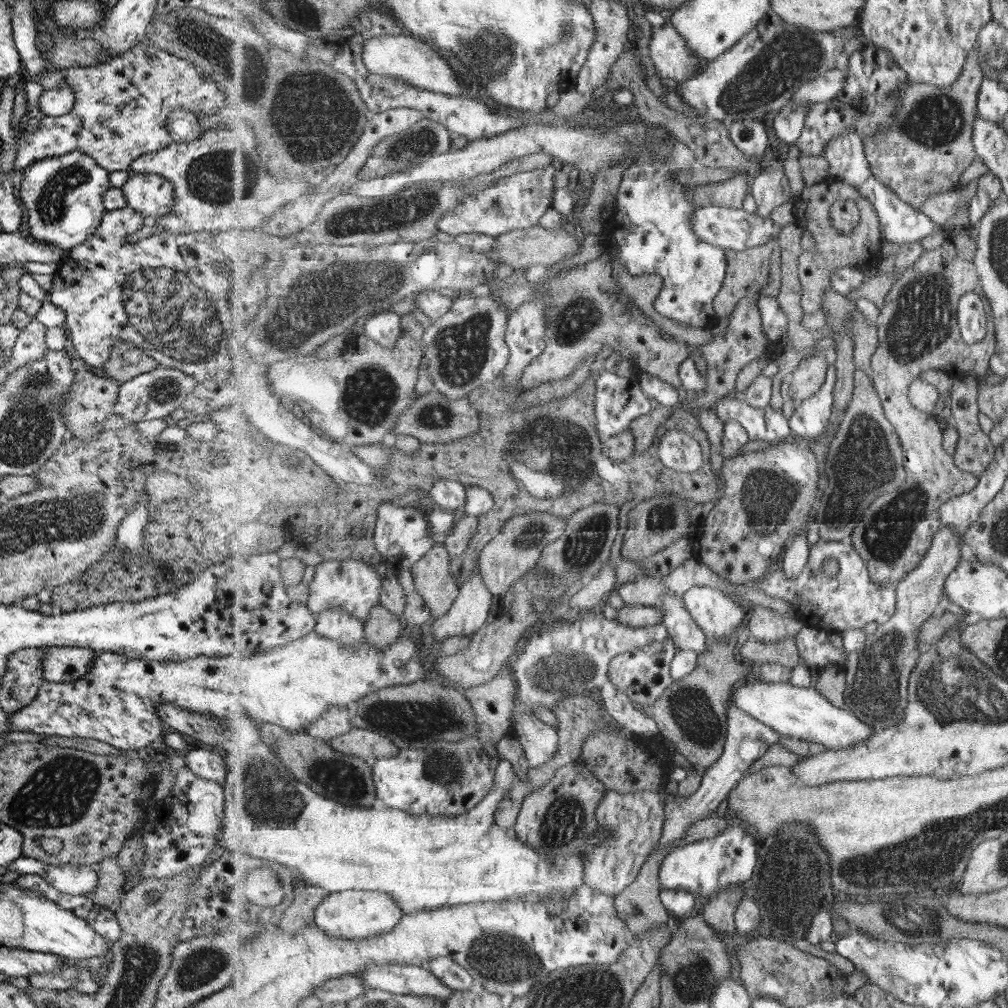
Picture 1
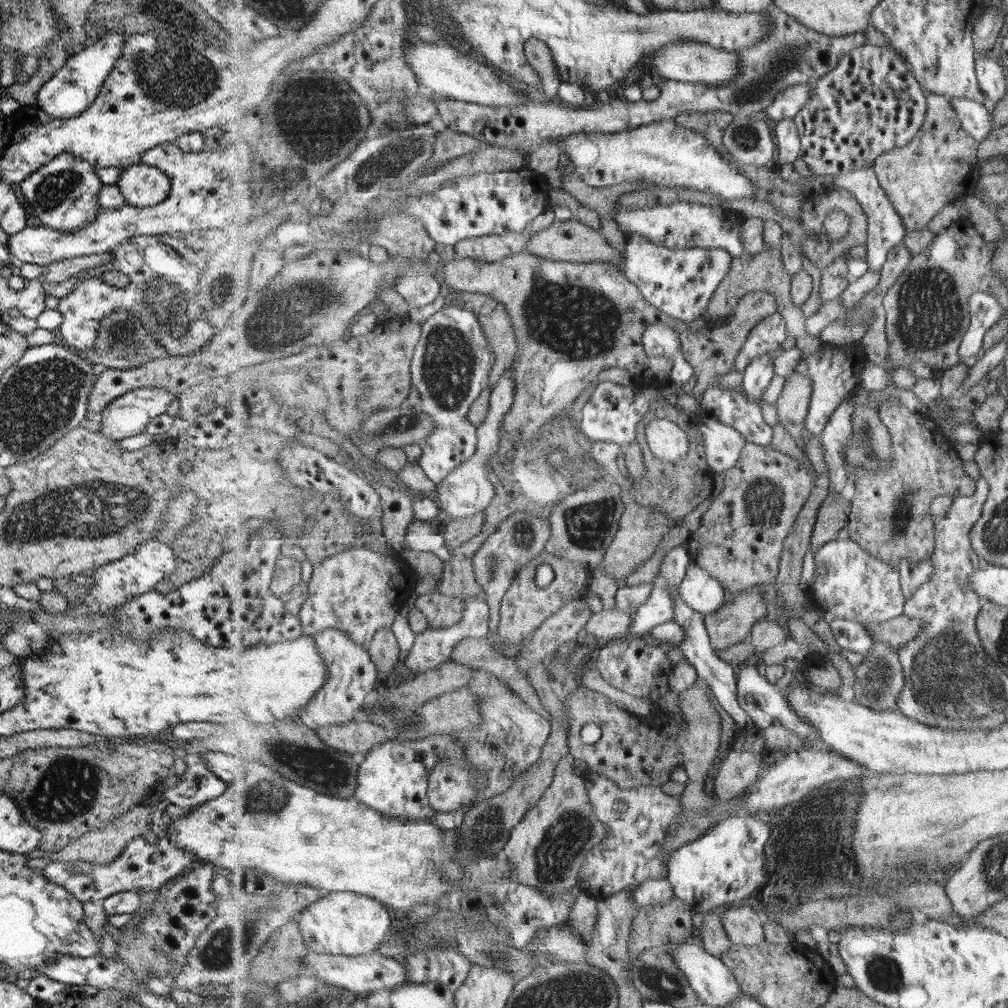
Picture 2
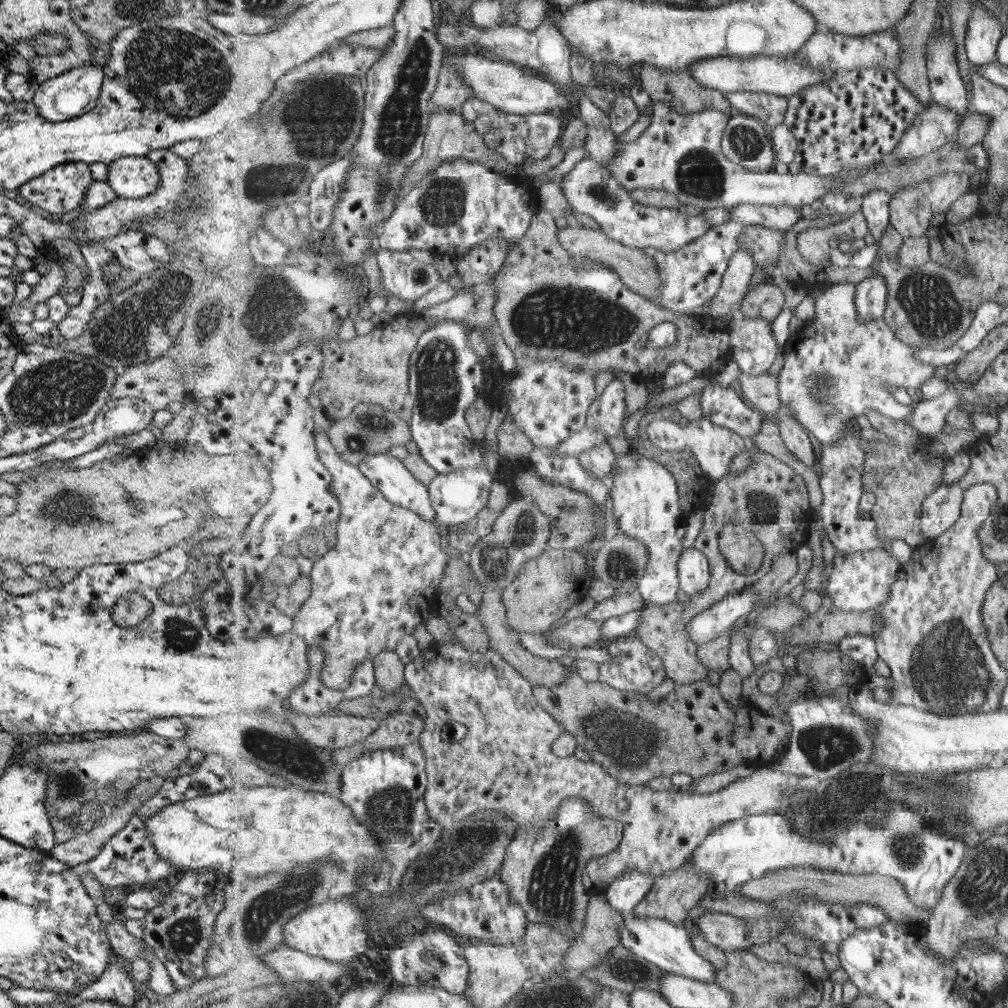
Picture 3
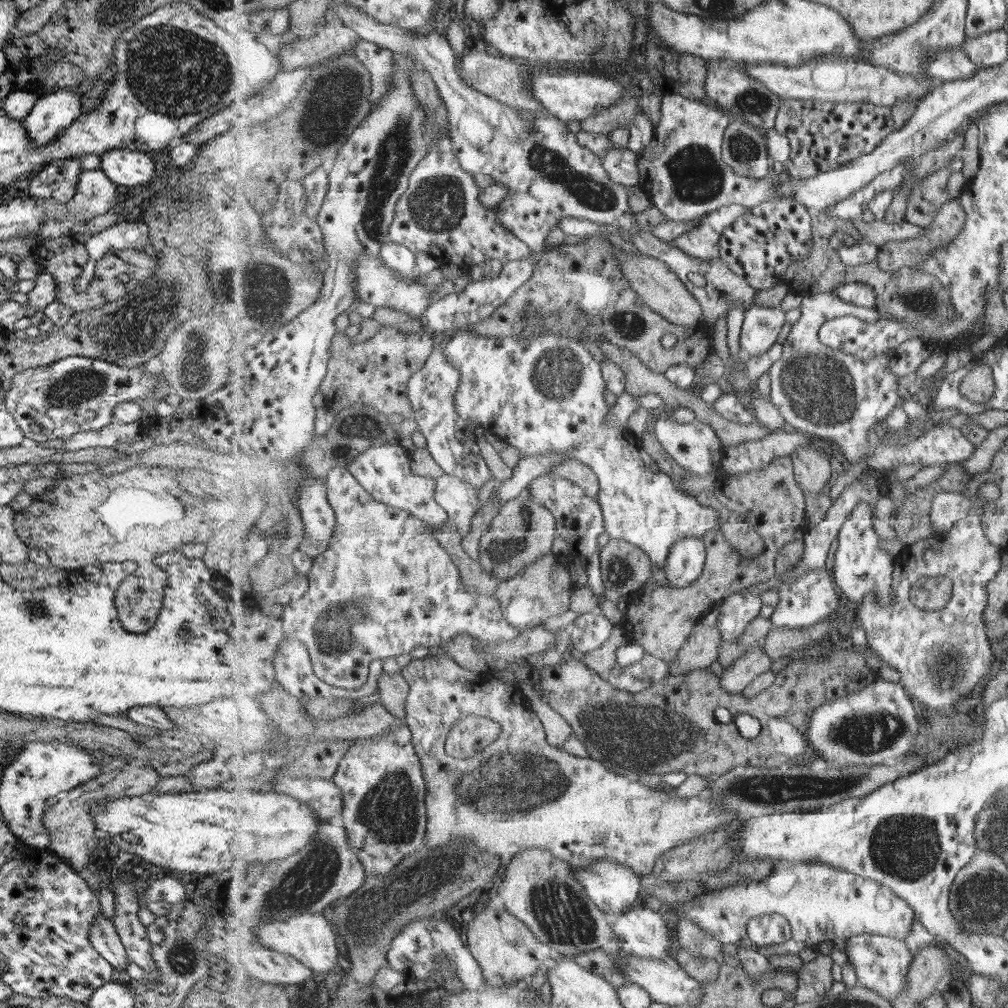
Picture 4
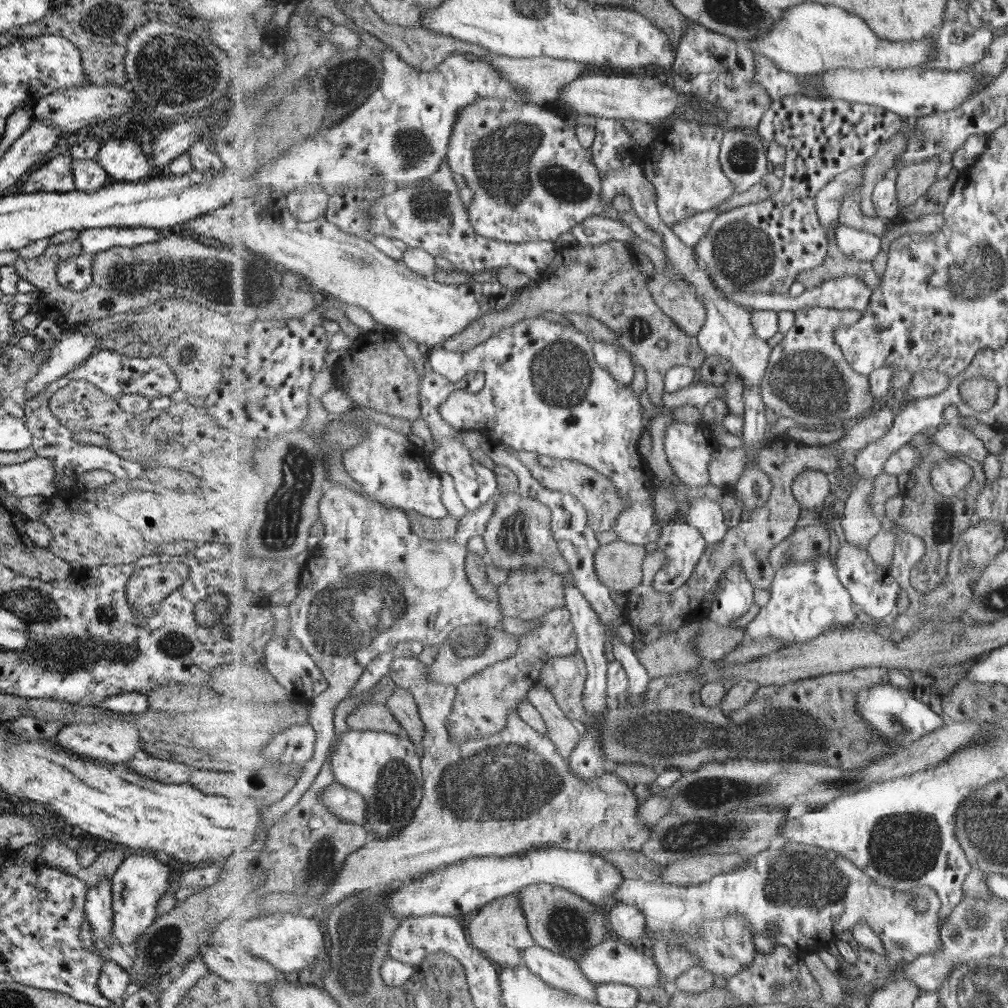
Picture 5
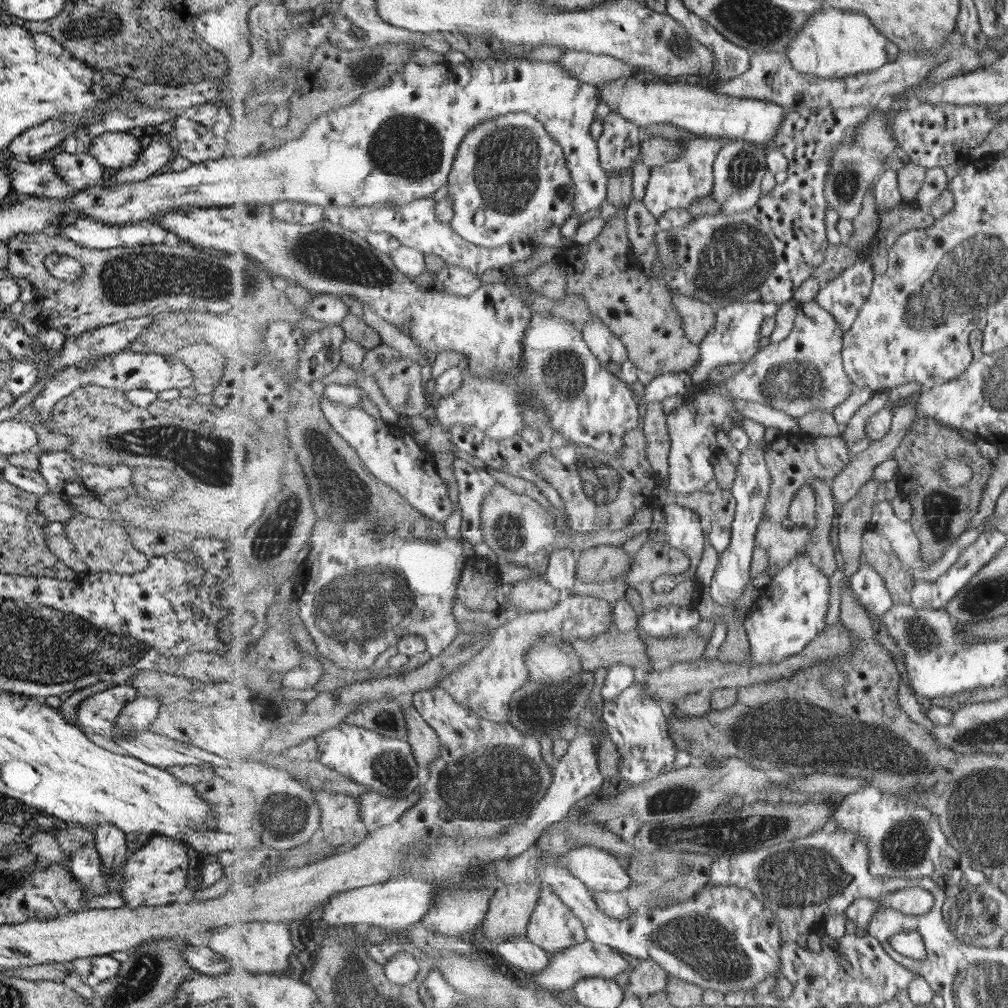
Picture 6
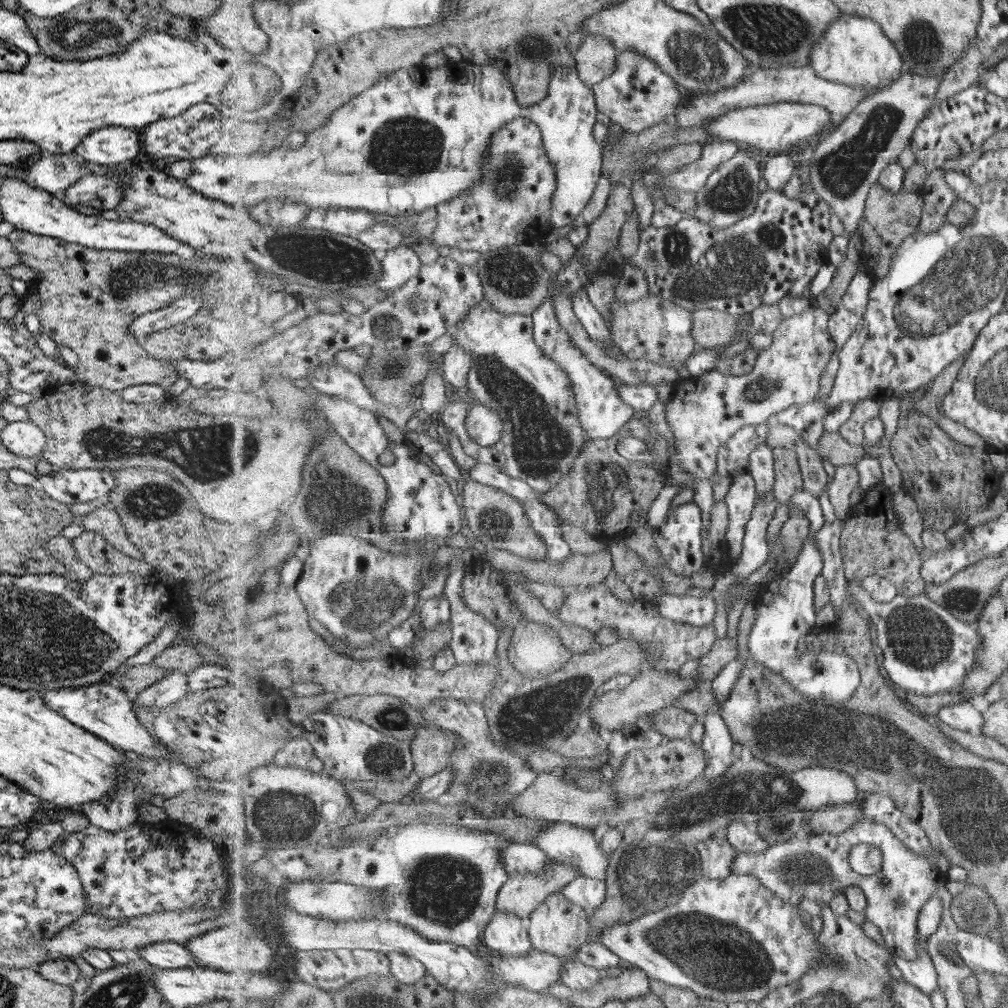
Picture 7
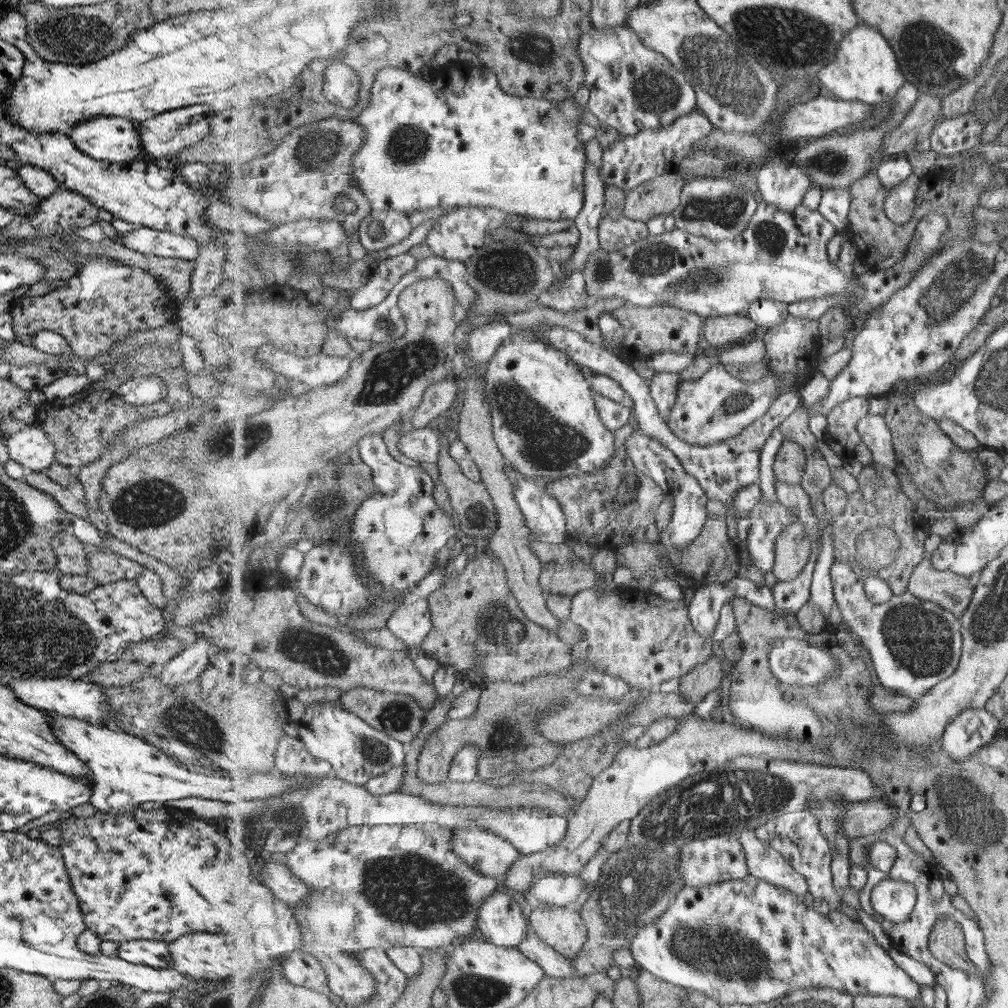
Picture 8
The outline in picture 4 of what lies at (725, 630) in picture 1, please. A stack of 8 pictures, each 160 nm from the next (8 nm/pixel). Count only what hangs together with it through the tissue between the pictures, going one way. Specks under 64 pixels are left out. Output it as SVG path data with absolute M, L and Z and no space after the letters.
M688 536L680 540L679 543L675 543L675 545L671 547L671 553L669 553L667 564L663 566L664 576L669 582L668 587L681 589L691 586L704 574L707 556L706 545L701 537L693 538L692 536Z

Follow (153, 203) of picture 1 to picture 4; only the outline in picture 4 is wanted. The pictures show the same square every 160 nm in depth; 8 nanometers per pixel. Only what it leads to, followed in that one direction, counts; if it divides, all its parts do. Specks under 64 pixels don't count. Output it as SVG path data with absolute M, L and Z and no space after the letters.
M112 148L100 156L99 170L117 186L132 188L146 185L155 166L150 153Z

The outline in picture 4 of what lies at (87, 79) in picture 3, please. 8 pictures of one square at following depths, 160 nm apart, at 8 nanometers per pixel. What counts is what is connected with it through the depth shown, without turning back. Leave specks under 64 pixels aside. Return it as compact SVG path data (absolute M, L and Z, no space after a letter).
M69 87L42 92L34 100L23 126L36 147L46 145L65 130L81 113L81 99Z

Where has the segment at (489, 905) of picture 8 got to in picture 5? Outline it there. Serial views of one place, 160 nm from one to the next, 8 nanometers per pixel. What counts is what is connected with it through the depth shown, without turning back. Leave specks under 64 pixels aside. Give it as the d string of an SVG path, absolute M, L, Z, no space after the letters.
M537 944L525 949L521 954L529 970L547 984L578 994L589 1002L598 1002L598 983L585 977L576 958L562 956Z

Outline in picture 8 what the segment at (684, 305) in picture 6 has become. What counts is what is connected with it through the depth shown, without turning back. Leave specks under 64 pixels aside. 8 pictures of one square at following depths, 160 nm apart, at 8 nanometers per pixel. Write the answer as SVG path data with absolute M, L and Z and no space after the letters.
M746 313L740 315L723 315L720 317L706 317L704 322L704 337L711 345L711 349L722 344L728 346L741 342L753 334L759 325Z

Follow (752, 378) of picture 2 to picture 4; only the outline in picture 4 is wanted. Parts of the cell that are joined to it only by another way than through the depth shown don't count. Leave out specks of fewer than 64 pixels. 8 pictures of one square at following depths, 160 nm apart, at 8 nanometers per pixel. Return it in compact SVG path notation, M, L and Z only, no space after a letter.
M781 306L747 309L740 336L741 356L747 360L765 354L777 342L787 323L786 312Z

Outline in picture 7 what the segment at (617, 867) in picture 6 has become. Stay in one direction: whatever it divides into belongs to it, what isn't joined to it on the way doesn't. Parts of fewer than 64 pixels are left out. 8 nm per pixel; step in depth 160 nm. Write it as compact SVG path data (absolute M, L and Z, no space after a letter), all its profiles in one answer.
M550 821L551 824L542 831L534 840L533 844L541 847L551 858L578 867L579 876L605 880L609 874L609 856L601 850L599 842L593 837L592 828L586 828L580 824L566 824L561 821Z

